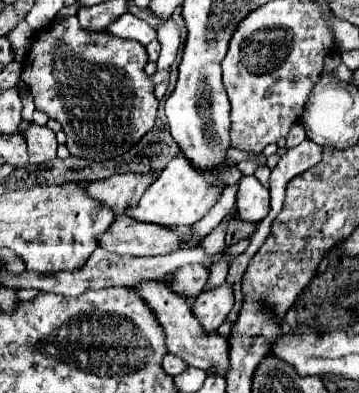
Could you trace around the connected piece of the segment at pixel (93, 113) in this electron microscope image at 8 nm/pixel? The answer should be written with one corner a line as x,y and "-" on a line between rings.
72,16
66,20
56,20
44,34
38,36
22,62
24,68
20,78
30,88
36,108
62,124
62,130
68,136
66,148
70,154
76,158
104,162
126,154
146,132
154,128
158,98
150,76
144,72
146,62
146,48
140,42
120,40
106,32
86,34
86,30
78,26
78,18

